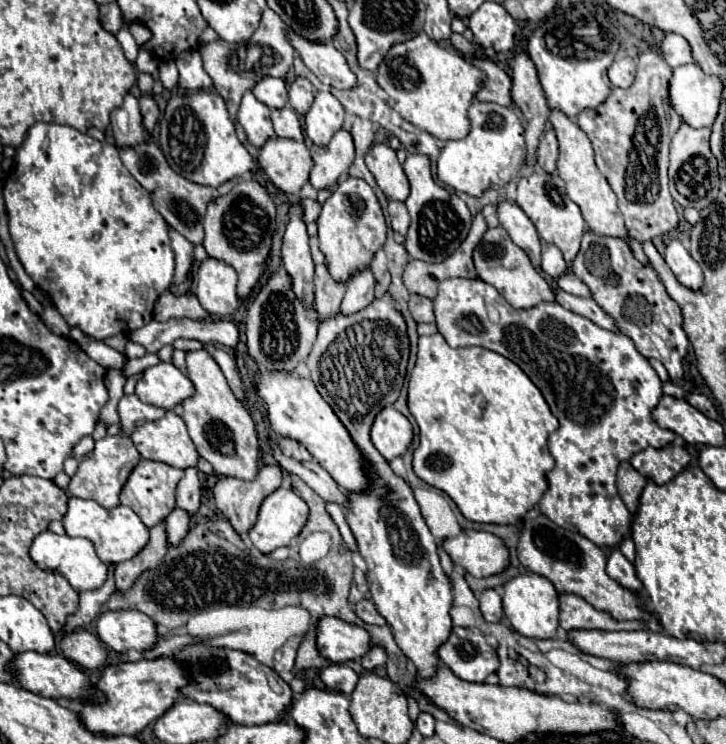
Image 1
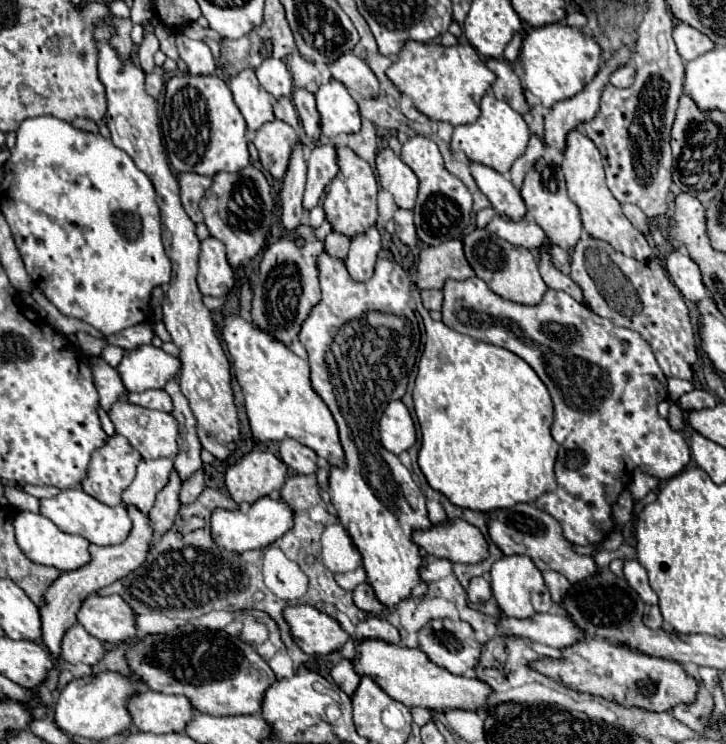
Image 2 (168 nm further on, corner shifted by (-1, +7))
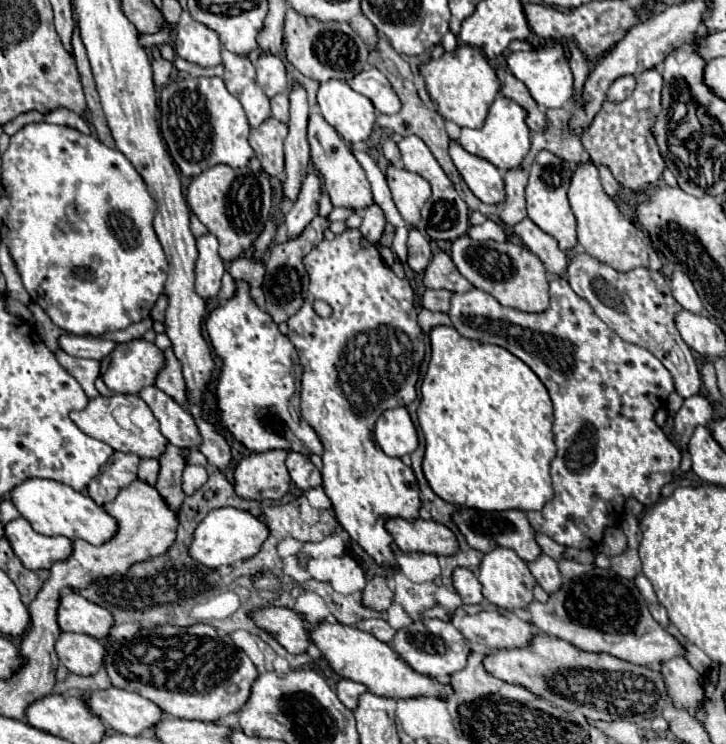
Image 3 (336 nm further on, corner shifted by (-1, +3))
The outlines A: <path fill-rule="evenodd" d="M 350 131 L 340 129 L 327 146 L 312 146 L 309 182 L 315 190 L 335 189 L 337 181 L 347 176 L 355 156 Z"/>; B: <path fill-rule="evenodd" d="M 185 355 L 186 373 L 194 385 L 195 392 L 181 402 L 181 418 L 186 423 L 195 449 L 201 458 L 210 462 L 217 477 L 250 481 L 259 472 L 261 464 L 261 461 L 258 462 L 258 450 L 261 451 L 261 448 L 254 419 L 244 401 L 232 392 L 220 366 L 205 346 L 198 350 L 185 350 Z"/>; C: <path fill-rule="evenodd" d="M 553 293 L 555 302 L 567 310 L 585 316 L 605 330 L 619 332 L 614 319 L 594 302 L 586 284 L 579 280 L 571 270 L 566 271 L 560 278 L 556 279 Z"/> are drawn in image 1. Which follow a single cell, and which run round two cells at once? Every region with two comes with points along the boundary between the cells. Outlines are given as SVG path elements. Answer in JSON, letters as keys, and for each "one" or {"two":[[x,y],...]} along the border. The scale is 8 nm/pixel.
{"A":"one","B":"one","C":{"two":[[555,286],[574,295],[590,297]]}}

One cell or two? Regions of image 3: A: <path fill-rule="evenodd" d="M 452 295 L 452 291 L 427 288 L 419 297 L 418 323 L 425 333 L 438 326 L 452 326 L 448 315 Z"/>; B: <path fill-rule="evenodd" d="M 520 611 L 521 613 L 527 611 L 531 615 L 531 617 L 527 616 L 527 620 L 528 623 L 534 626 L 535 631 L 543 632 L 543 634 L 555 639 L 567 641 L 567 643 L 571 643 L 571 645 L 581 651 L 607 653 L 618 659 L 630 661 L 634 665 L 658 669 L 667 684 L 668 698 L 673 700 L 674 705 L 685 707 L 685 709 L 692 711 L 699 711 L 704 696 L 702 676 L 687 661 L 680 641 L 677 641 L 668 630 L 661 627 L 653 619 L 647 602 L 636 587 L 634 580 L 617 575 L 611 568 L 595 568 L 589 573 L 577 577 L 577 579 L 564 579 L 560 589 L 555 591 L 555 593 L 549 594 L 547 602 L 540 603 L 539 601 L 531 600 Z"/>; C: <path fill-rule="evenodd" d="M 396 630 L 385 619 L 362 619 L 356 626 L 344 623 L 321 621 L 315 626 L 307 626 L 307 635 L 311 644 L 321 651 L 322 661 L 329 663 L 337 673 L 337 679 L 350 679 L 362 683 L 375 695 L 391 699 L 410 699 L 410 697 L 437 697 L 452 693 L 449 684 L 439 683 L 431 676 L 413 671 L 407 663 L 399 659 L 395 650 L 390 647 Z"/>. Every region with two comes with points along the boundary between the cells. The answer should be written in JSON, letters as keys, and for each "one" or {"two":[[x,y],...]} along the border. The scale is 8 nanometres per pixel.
{"A":{"two":[[419,307],[433,311],[447,313]]},"B":{"two":[[683,656],[677,655],[667,661],[665,660],[657,668]]},"C":{"two":[[356,625],[359,629],[389,644]]}}

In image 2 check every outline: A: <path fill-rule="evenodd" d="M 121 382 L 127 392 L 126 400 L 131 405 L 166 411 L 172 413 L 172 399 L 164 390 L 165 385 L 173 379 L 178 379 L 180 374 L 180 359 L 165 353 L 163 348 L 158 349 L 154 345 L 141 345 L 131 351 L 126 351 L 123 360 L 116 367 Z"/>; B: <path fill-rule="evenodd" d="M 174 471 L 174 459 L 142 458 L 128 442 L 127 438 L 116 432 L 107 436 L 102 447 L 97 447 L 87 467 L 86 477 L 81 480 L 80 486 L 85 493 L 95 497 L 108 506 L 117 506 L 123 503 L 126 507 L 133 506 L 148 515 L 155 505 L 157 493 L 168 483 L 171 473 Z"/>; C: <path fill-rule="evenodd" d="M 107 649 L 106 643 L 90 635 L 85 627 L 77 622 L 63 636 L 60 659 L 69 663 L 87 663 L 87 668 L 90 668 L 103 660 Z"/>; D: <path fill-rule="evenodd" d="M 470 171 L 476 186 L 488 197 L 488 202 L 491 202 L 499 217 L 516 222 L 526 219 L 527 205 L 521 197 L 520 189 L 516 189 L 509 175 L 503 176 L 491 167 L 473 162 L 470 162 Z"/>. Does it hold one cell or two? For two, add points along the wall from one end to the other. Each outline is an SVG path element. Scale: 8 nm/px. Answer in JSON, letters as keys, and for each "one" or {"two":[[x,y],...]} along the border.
{"A":{"two":[[163,390],[150,388],[141,392],[128,392]]},"B":{"two":[[142,458],[135,468],[135,476],[122,491],[122,502]]},"C":"one","D":"one"}

